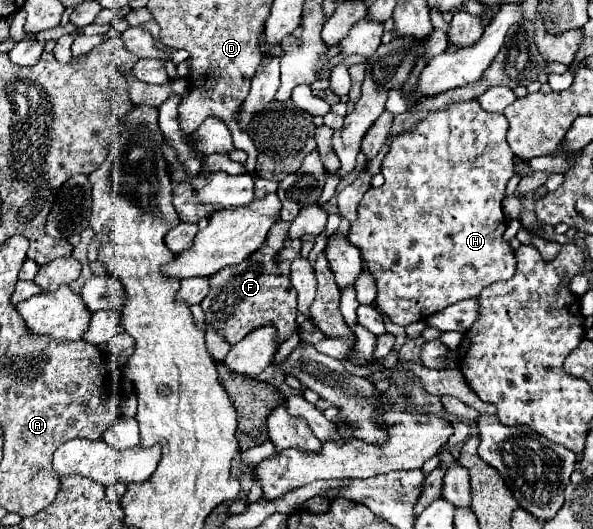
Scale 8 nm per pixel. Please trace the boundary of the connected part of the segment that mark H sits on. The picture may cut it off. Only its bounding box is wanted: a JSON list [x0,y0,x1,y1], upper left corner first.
[349,100,515,326]

